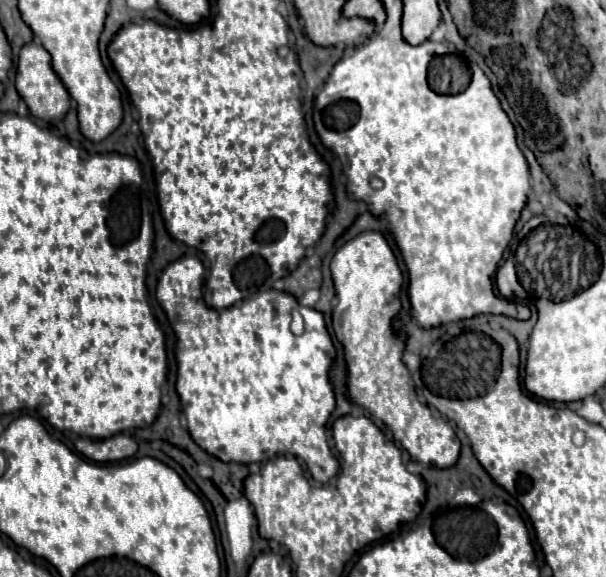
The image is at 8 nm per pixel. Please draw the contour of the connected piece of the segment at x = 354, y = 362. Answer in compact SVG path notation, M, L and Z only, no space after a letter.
M364 231L336 251L330 263L330 271L332 271L332 279L336 287L336 297L338 297L338 305L334 307L334 315L332 315L332 327L336 333L336 339L344 345L344 357L348 363L348 397L360 407L364 407L368 413L372 413L376 419L380 419L392 431L394 439L416 461L422 461L426 465L434 465L440 469L452 467L460 455L460 439L456 437L454 427L446 419L434 417L432 409L416 399L410 371L402 361L402 353L406 345L404 335L394 335L394 329L392 329L392 319L398 315L402 307L400 287L404 283L404 277L390 243L378 231Z

